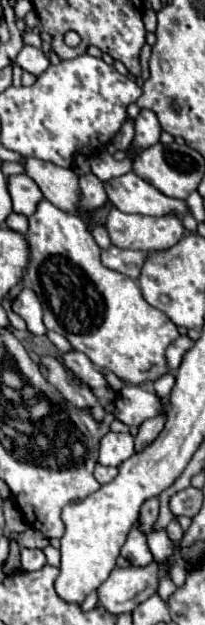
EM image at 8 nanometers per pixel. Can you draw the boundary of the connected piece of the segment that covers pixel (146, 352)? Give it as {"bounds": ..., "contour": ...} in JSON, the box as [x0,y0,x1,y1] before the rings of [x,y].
{"bounds":[26,199,180,385],"contour":[[[48,199],[40,201],[28,221],[30,263],[26,281],[42,301],[46,329],[64,335],[96,367],[112,371],[134,385],[156,381],[168,373],[166,347],[180,337],[176,325],[146,303],[138,281],[102,265],[100,247],[84,221],[54,207]]]}

